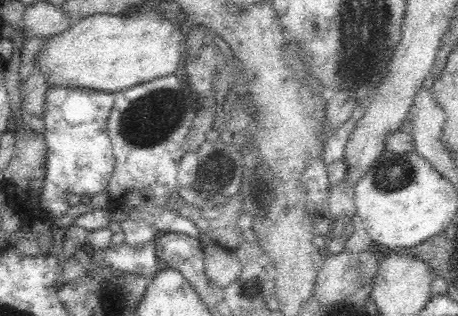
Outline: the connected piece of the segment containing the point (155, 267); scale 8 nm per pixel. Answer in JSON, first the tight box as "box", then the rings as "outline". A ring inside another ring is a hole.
{"box":[96,242,161,279],"outline":[[[122,242],[109,250],[98,251],[96,256],[99,256],[104,264],[110,265],[114,271],[153,279],[161,271],[156,252],[154,243],[130,246]]]}

